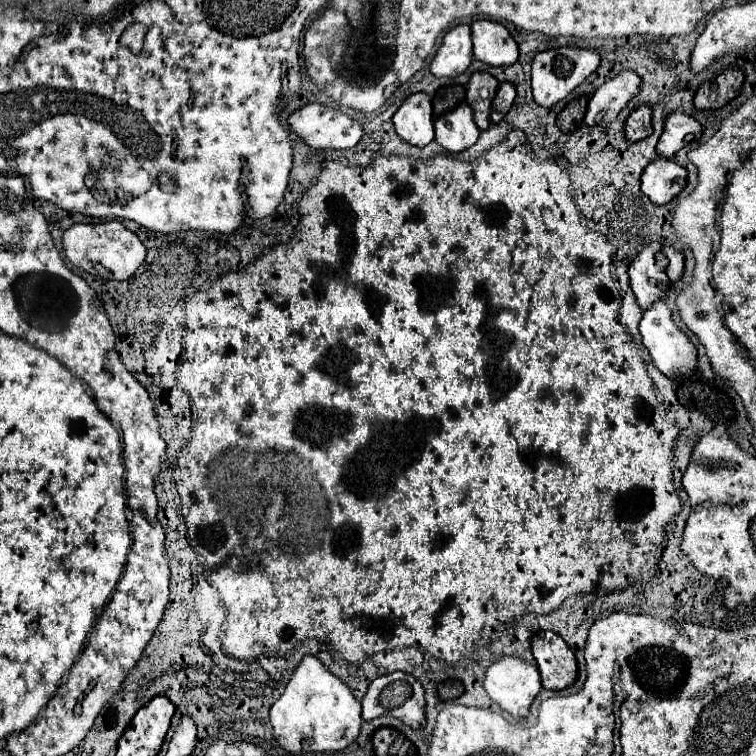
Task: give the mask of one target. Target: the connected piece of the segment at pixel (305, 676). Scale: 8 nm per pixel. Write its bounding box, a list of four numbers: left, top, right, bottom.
[270,655,362,753]

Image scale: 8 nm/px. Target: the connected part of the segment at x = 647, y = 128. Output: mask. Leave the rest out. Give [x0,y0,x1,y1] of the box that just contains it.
[626,105,652,141]

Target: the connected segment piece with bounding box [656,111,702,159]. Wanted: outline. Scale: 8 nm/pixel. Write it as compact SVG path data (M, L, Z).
M672 111L668 117L666 117L666 123L664 123L664 131L660 135L660 141L658 141L658 155L660 157L672 157L676 151L680 151L684 147L684 137L692 133L694 137L700 137L702 135L702 125L688 113L682 113L682 111Z

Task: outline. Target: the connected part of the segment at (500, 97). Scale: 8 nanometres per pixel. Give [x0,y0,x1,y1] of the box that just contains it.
[490,83,516,123]

